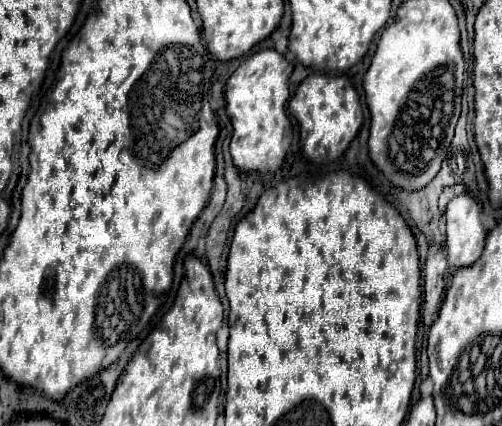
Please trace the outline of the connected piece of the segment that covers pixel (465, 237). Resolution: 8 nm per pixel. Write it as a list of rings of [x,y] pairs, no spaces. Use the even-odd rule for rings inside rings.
[[[471,193],[457,195],[449,201],[447,211],[447,257],[449,267],[459,269],[475,263],[485,247],[485,229],[481,223],[481,207]]]

